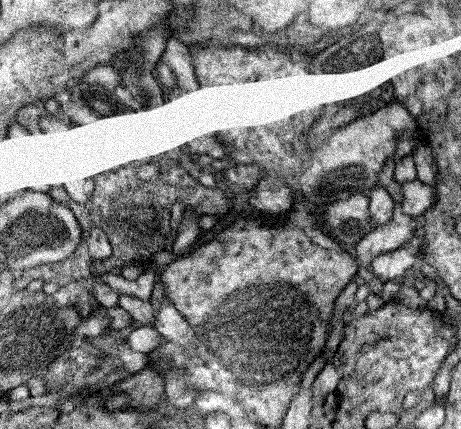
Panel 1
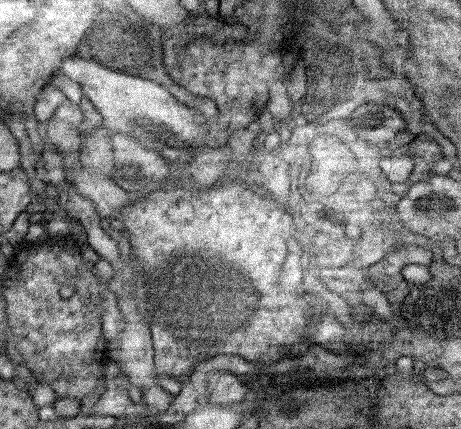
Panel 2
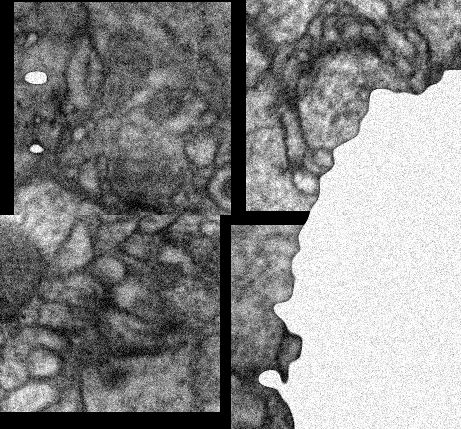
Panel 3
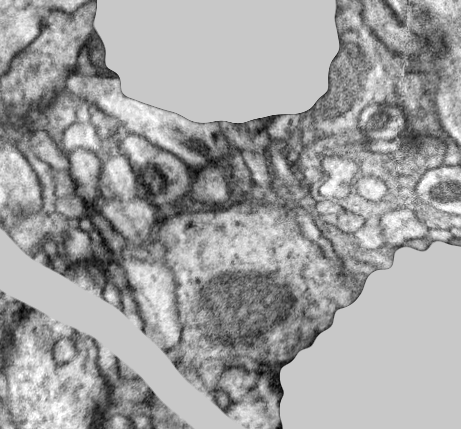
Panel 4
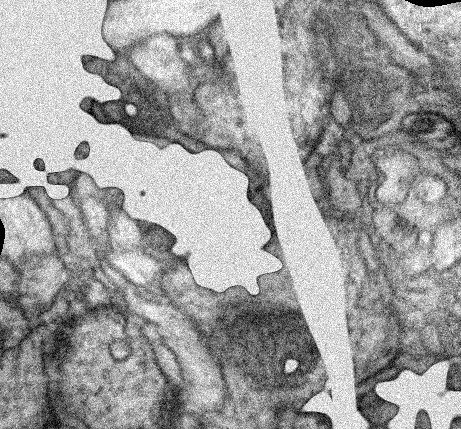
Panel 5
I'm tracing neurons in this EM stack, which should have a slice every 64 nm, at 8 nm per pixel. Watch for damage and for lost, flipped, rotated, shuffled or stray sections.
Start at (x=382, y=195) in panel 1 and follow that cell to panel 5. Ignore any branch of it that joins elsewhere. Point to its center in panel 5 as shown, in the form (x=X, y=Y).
(x=124, y=234)

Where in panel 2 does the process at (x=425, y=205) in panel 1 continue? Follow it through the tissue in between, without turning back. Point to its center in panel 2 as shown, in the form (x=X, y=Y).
(x=66, y=139)

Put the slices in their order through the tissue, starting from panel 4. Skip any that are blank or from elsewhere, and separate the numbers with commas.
4, 5, 2, 3, 1

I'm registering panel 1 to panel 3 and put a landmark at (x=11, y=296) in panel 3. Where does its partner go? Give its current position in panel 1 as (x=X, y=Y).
(x=235, y=362)

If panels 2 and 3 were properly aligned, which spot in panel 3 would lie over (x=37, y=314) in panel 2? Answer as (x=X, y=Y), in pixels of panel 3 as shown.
(x=333, y=122)

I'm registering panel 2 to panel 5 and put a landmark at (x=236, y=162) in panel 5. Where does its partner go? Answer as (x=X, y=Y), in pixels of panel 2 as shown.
(x=210, y=111)

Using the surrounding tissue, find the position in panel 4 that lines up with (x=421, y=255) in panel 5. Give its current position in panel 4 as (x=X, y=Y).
(x=370, y=235)

